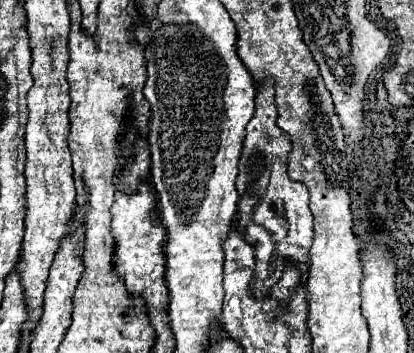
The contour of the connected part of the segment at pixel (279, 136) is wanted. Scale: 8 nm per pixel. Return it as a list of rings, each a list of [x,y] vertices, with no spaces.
[[[271,80],[257,88],[255,114],[247,124],[247,136],[243,142],[243,152],[239,160],[237,192],[239,192],[239,220],[237,224],[245,228],[247,242],[255,244],[257,268],[251,281],[251,292],[255,295],[255,278],[263,282],[269,291],[281,278],[283,260],[293,260],[297,264],[309,266],[307,252],[311,248],[313,220],[309,212],[309,196],[303,184],[293,182],[287,174],[287,156],[291,152],[289,136],[277,126],[273,118],[273,88]]]

